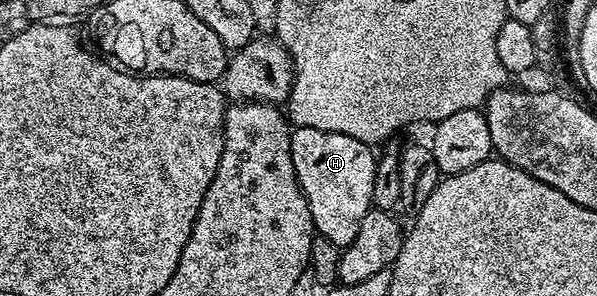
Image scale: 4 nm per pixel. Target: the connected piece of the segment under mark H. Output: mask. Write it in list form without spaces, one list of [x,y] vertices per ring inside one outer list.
[[[297,127],[290,135],[292,167],[298,176],[298,185],[306,196],[308,211],[312,215],[317,236],[326,237],[333,245],[345,247],[356,239],[364,215],[372,208],[374,199],[374,176],[378,170],[376,153],[371,146],[336,131],[316,131],[316,127]]]

